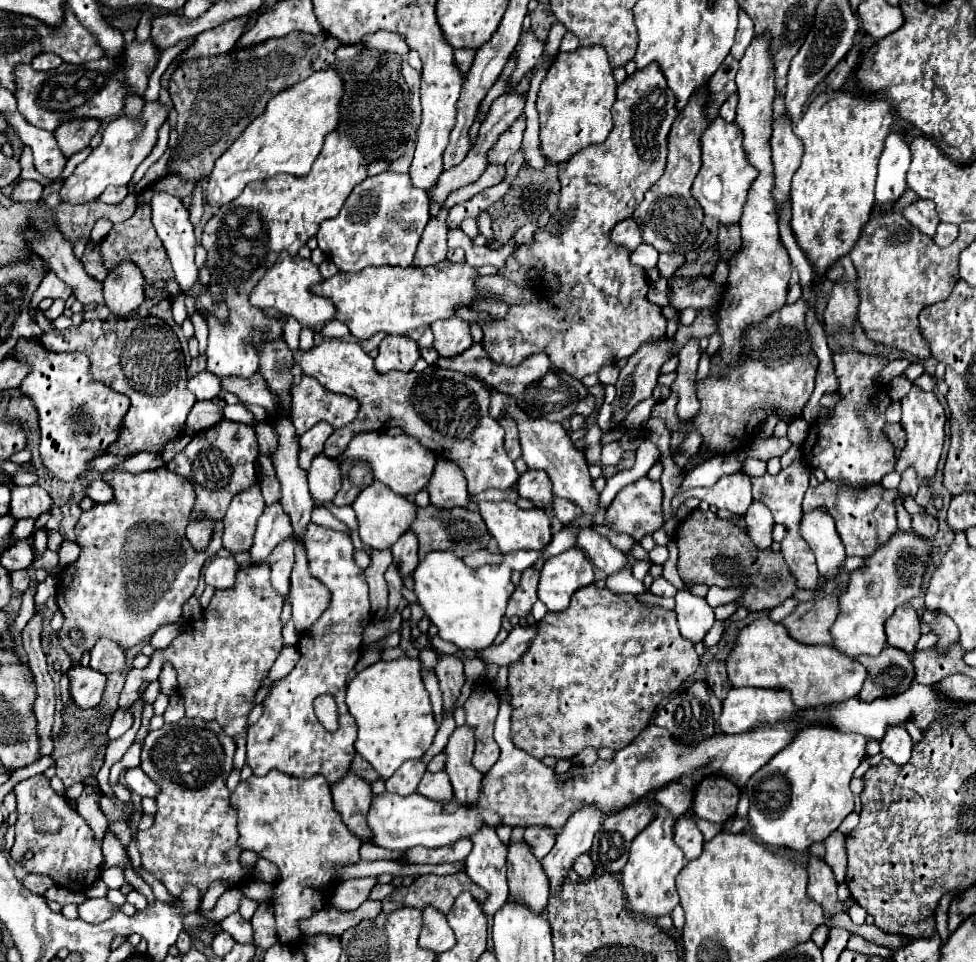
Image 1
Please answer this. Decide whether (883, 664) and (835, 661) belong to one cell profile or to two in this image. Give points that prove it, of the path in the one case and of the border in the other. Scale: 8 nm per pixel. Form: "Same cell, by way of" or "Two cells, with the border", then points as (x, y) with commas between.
Two cells, with the border (858, 660), (868, 670), (868, 678), (864, 681), (863, 689), (860, 691), (860, 694), (858, 696)

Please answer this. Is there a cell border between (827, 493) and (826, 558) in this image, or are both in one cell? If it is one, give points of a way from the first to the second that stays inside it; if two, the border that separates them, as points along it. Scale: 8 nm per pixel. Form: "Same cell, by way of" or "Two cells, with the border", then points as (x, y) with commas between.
Two cells, with the border (803, 513), (809, 513), (819, 508), (825, 509), (825, 512), (828, 512), (829, 516), (832, 516), (835, 521), (836, 531), (844, 544), (847, 557)

